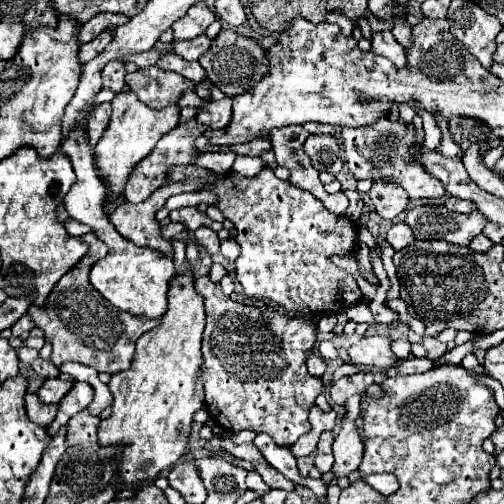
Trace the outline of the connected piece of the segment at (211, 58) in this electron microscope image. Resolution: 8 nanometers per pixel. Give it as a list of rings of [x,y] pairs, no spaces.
[[[224,29],[212,41],[212,47],[200,57],[200,65],[206,69],[212,85],[218,87],[228,97],[236,97],[236,95],[252,89],[268,73],[266,49],[262,49],[254,37],[246,37],[234,29]]]

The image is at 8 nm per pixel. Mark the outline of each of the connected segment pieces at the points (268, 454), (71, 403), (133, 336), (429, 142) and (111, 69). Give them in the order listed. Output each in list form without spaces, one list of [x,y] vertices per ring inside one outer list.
[[[258,433],[256,439],[254,439],[254,445],[260,449],[260,453],[264,455],[264,459],[276,469],[280,471],[286,479],[294,481],[294,483],[300,483],[300,475],[298,475],[298,469],[296,469],[296,459],[292,457],[290,449],[284,449],[284,447],[278,447],[270,435],[264,435],[264,433]]]
[[[76,381],[72,391],[68,391],[68,395],[64,395],[64,399],[58,403],[58,415],[46,427],[48,435],[56,435],[56,431],[60,431],[60,427],[64,427],[70,421],[72,415],[84,411],[90,401],[92,401],[92,387],[88,383],[78,383]]]
[[[88,233],[84,241],[88,241],[90,245],[88,255],[84,255],[84,259],[80,259],[80,263],[76,263],[76,267],[72,267],[72,271],[68,271],[68,275],[64,275],[60,283],[56,283],[52,295],[46,301],[46,307],[42,309],[32,305],[28,309],[28,315],[32,315],[32,321],[44,331],[44,339],[52,345],[50,359],[56,367],[66,361],[78,361],[94,367],[96,371],[114,375],[130,367],[138,337],[160,325],[160,319],[140,319],[128,315],[116,309],[90,285],[88,273],[96,261],[106,257],[108,245],[102,243],[94,233]]]
[[[418,111],[418,115],[422,115],[424,121],[424,133],[426,133],[426,149],[436,149],[440,143],[440,129],[434,123],[432,115],[428,115],[426,111]]]
[[[112,61],[112,63],[106,63],[100,77],[102,77],[102,83],[104,83],[104,89],[110,89],[114,93],[120,93],[122,87],[124,87],[124,63],[122,61]]]

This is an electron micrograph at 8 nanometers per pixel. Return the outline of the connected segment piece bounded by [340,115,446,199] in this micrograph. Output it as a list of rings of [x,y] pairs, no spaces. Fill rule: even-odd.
[[[386,115],[384,119],[378,119],[368,127],[342,127],[340,137],[348,169],[358,181],[360,179],[394,181],[408,193],[410,199],[422,199],[422,197],[430,199],[446,195],[442,183],[434,175],[428,175],[428,171],[424,171],[424,167],[420,167],[418,163],[418,151],[422,147],[416,143],[416,129],[412,123],[404,123],[400,117],[392,121],[390,115]]]

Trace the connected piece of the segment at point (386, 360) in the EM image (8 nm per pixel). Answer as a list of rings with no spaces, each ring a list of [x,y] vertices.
[[[380,335],[364,337],[356,345],[352,345],[348,349],[348,357],[354,365],[374,365],[378,369],[388,369],[396,363],[396,355],[390,349],[390,339]]]

